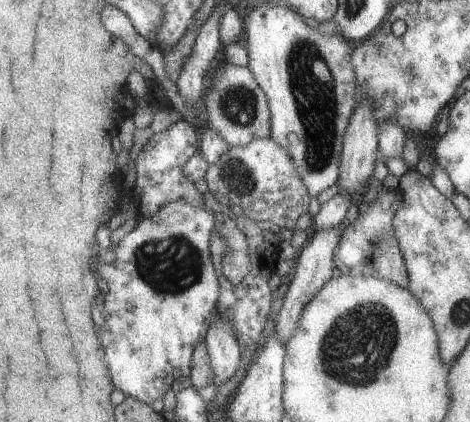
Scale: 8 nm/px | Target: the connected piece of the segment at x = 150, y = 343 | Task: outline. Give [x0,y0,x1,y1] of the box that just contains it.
[101,199,220,404]

